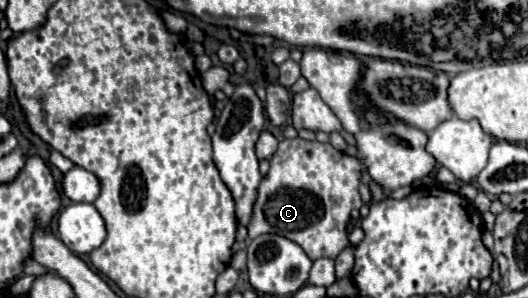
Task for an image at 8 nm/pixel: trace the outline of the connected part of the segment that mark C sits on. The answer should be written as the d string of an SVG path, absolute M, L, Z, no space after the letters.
M300 137L280 141L278 151L274 153L270 161L270 171L258 187L252 219L248 223L248 237L254 239L264 233L276 233L298 243L310 259L320 259L320 257L336 259L340 251L350 247L350 239L348 239L350 211L362 207L362 199L358 191L360 169L362 169L362 163L356 157L336 151L330 143L322 145L318 141L304 141Z

